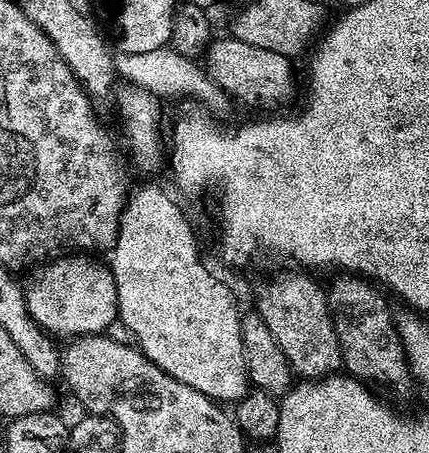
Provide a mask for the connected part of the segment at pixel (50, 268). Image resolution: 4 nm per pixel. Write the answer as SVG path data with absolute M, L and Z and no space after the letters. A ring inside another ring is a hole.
M62 254L40 267L37 267L30 280L25 281L25 294L27 296L27 310L36 324L47 333L65 338L83 336L85 334L105 333L112 322L116 322L117 315L117 286L114 284L111 269L104 263L100 264L84 254Z

